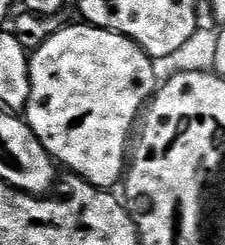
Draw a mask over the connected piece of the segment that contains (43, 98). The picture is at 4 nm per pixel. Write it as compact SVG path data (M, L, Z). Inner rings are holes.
M87 23L79 24L65 24L31 54L28 63L30 99L26 120L53 161L63 168L65 165L75 176L97 185L99 189L111 190L121 184L126 173L126 158L130 153L128 136L131 133L133 136L134 126L142 110L158 88L156 69L152 66L155 65L153 58L130 38L109 29L99 29Z

